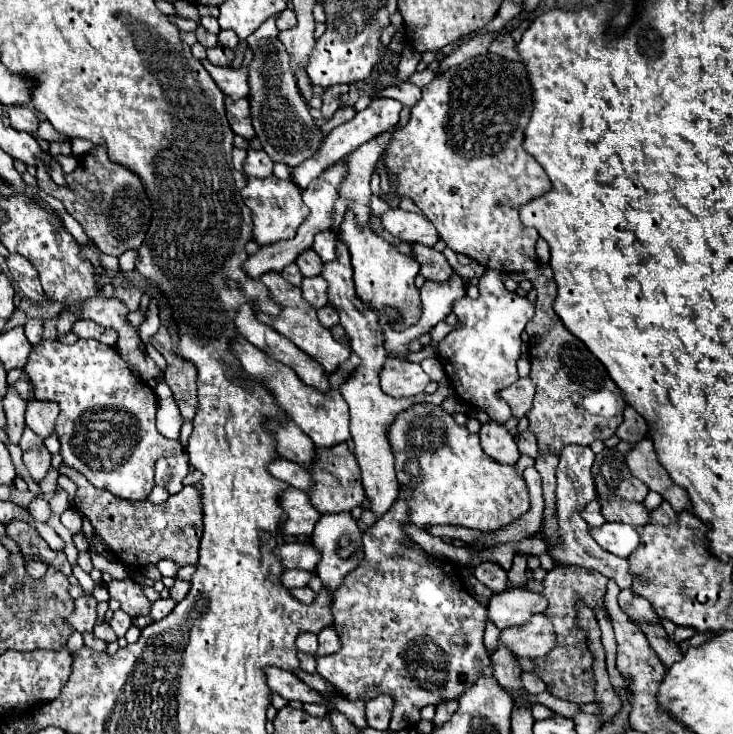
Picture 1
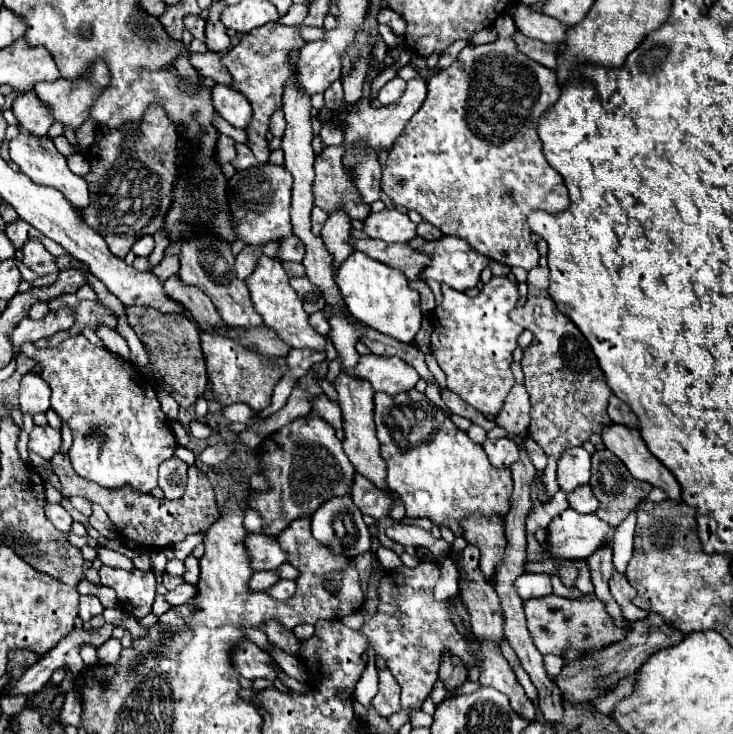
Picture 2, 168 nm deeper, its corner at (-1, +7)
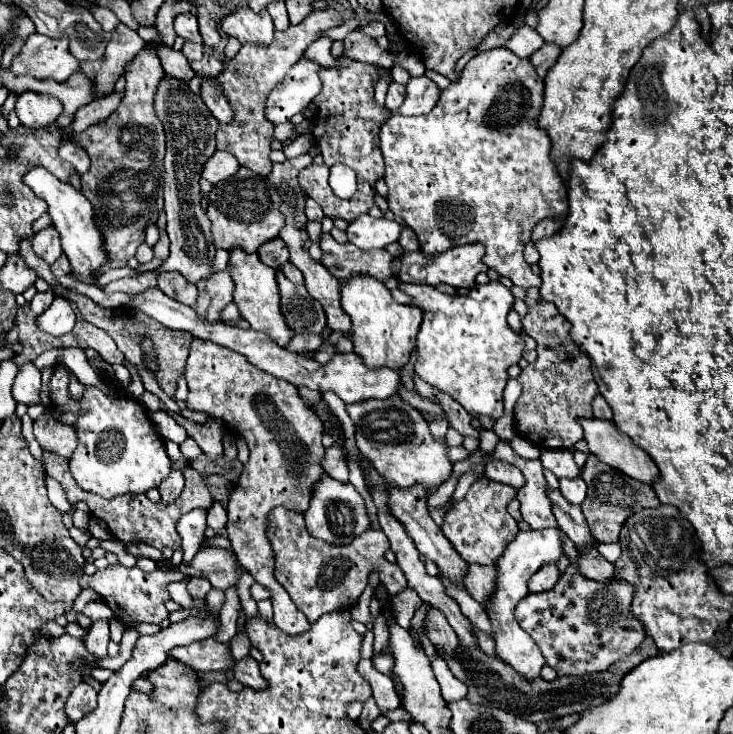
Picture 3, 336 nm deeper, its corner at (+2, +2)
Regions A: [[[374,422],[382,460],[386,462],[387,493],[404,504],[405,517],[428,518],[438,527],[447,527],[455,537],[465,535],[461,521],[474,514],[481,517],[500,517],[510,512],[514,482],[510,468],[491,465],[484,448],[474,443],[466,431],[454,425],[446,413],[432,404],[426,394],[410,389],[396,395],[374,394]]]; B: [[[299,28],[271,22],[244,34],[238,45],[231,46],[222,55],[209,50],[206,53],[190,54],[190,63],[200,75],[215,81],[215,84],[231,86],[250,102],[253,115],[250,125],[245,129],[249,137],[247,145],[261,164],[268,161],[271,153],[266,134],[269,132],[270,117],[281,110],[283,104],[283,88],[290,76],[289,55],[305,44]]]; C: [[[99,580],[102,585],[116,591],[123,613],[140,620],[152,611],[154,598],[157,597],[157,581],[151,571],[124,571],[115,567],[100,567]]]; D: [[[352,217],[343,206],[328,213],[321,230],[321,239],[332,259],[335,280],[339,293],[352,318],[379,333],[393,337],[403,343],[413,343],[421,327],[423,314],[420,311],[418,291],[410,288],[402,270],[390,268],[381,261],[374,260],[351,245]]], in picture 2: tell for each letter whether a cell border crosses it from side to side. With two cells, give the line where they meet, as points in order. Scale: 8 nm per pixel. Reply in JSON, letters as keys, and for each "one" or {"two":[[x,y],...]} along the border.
{"A":"one","B":{"two":[[221,55],[221,62],[230,75],[231,85]]},"C":"one","D":{"two":[[356,250],[339,265],[337,272]]}}

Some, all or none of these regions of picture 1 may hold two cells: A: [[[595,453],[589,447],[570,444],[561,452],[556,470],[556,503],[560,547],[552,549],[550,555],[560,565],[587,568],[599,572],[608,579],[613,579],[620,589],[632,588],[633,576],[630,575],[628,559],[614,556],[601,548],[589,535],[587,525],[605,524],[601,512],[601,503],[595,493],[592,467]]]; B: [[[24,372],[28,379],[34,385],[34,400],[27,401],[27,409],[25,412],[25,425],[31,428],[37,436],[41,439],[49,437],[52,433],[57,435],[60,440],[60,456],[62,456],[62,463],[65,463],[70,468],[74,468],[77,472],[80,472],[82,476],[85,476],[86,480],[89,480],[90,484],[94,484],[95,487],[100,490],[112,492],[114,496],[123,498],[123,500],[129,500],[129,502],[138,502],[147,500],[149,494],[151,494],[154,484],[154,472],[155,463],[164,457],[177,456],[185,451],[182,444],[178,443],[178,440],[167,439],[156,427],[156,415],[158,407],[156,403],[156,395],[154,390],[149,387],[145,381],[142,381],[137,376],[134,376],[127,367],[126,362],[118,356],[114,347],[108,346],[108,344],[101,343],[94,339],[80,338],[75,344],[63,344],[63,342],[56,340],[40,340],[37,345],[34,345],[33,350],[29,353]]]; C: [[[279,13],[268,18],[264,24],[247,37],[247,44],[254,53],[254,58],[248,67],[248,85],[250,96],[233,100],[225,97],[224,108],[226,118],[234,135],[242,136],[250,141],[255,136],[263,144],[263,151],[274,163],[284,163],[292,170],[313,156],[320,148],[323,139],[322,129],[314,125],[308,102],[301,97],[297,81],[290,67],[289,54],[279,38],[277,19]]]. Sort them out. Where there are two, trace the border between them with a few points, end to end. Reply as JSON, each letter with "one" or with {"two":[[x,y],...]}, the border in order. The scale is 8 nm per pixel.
{"A":{"two":[[596,498],[593,498],[580,511],[581,517],[588,524]]},"B":{"two":[[35,399],[52,400],[57,404],[58,411],[53,425],[54,432]]},"C":{"two":[[248,98],[252,127],[256,135]]}}

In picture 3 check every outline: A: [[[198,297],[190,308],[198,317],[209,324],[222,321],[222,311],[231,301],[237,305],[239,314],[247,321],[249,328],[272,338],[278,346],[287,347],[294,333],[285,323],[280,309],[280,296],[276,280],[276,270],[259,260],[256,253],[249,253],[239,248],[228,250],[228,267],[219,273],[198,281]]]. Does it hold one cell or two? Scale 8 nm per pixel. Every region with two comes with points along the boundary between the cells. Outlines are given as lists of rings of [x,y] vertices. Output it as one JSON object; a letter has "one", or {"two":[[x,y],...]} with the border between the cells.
{"A":{"two":[[228,266],[234,284],[232,300]]}}

